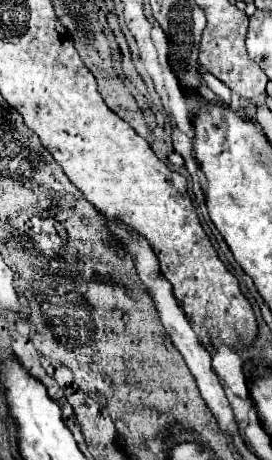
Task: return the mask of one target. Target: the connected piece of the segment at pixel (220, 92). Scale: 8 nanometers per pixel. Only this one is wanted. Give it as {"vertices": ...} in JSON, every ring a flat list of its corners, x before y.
{"vertices":[[200,68,200,74,205,85,211,90,215,97,220,101,231,106,231,91,224,83,216,79,212,74]]}

